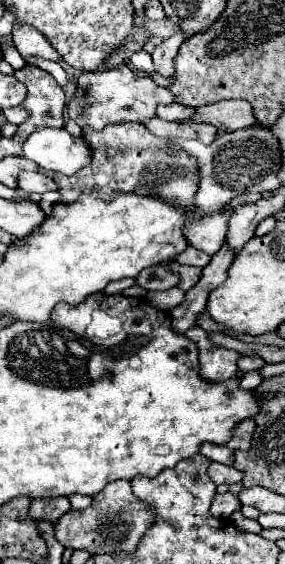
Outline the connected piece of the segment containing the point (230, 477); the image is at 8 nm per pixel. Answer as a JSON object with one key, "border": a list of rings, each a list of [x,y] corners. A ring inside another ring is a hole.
{"border":[[[213,462],[213,464],[209,466],[209,476],[211,476],[211,480],[213,480],[215,484],[227,484],[227,486],[237,484],[237,482],[243,480],[243,472],[241,472],[241,470],[233,468],[233,466],[217,464],[217,462]]]}

